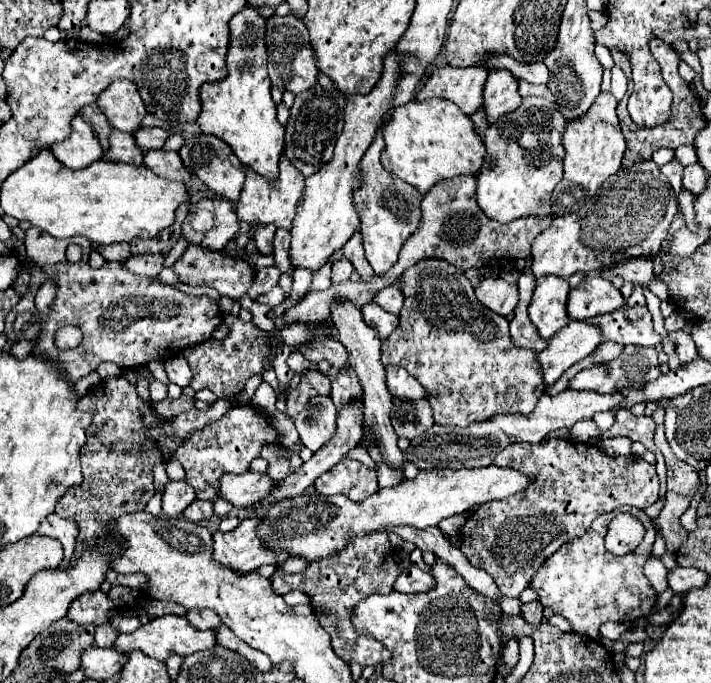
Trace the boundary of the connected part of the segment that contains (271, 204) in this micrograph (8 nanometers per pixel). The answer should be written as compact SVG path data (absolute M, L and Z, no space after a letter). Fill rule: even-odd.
M282 156L280 160L280 176L276 178L276 182L268 182L264 178L260 178L260 174L252 174L248 170L246 174L246 182L240 194L240 200L236 204L236 214L240 222L246 222L248 226L260 226L260 224L274 224L278 228L292 228L292 220L296 216L296 204L304 192L304 176L300 174L300 170L296 170L288 158Z

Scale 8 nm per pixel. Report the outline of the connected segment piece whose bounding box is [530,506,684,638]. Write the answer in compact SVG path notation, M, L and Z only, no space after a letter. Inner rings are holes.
M622 506L614 512L602 514L600 518L592 522L592 526L588 528L584 536L574 538L572 542L566 542L552 558L548 558L548 562L544 562L544 566L534 576L530 588L538 592L538 602L542 606L550 606L554 614L568 618L572 622L574 632L590 636L590 638L596 638L600 624L608 620L628 624L628 622L634 622L636 618L646 618L654 626L670 624L678 616L684 604L684 596L674 594L674 600L670 604L666 604L662 610L654 610L658 596L654 588L650 586L650 582L646 582L646 576L642 572L646 558L652 552L654 538L656 538L656 528L642 510L636 510L632 506ZM620 512L632 514L646 528L642 548L636 548L632 554L626 554L626 556L614 556L604 548L604 536L606 536L608 524Z

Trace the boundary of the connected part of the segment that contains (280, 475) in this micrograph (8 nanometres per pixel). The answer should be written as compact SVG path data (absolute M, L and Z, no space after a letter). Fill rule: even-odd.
M278 444L278 446L264 446L260 456L270 462L268 476L276 478L276 480L288 478L290 474L294 474L302 466L302 458L292 454L292 452L288 452L282 444Z

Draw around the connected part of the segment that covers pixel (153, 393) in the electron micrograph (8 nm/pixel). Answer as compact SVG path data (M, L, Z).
M148 374L148 382L150 382L150 398L152 402L158 402L158 400L164 400L166 398L166 384L156 380L152 374Z

